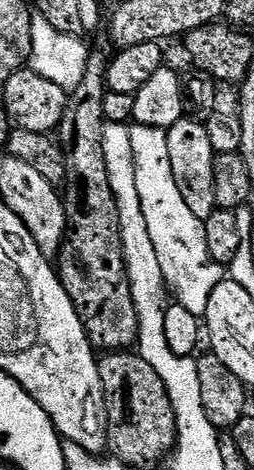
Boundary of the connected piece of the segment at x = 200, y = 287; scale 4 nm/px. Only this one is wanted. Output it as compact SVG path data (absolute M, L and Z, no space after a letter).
M132 124L130 130L129 143L133 143L133 167L137 171L137 195L141 198L141 212L145 214L145 224L149 226L149 239L153 239L157 260L161 263L163 284L167 286L174 304L185 307L195 317L206 318L209 295L213 295L213 287L217 287L217 283L225 279L224 266L218 265L209 255L203 221L197 219L193 211L189 211L185 198L177 188L177 179L173 179L173 162L169 160L167 130L137 124Z

